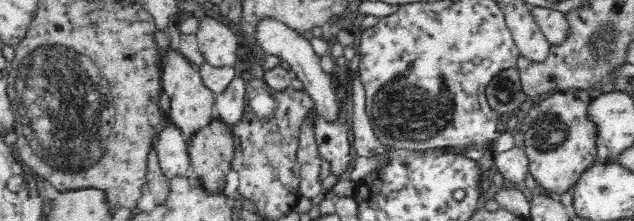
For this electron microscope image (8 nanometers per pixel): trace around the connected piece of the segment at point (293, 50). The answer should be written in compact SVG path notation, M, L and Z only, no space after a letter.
M264 17L254 31L256 43L264 50L266 55L274 55L277 58L288 62L290 69L296 74L296 77L303 83L304 90L310 94L315 103L315 111L317 115L328 123L334 123L340 119L342 115L342 104L338 98L338 92L334 88L332 76L328 76L320 65L318 55L312 49L310 40L305 39L302 34L294 31L286 24L275 20L272 17Z

